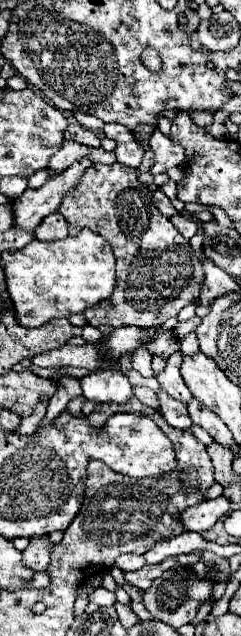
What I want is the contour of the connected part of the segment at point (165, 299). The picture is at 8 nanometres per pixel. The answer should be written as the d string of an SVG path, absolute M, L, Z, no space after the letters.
M120 162L112 166L90 166L74 190L62 198L58 212L66 218L70 236L88 228L106 238L114 250L114 292L84 312L86 322L104 336L110 336L112 330L122 326L160 328L184 306L198 300L204 284L202 262L194 256L192 248L186 246L188 240L154 206L150 188L138 182L134 168Z

